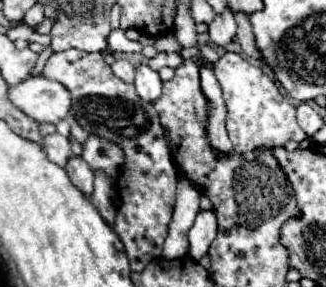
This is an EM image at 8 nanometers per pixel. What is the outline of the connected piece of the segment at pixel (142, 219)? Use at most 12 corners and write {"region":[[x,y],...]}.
{"region":[[52,53],[88,135],[122,149],[114,231],[130,269],[162,253],[176,167],[152,103],[102,53]]}

